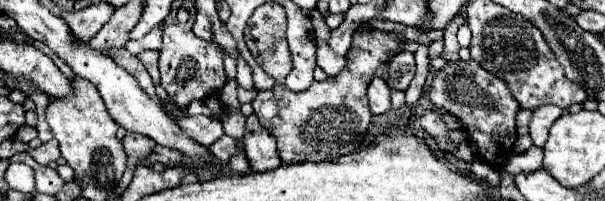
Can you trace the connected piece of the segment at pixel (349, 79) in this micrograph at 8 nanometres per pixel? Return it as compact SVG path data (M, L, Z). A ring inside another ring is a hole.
M356 29L352 35L352 47L346 53L346 67L336 77L324 79L320 83L314 81L306 91L300 93L290 91L282 81L268 91L260 91L252 101L252 107L260 123L276 137L278 155L282 161L320 163L358 151L372 119L366 97L368 83L380 65L388 63L402 51L404 41L406 37L396 31ZM268 111L272 113L268 115Z

